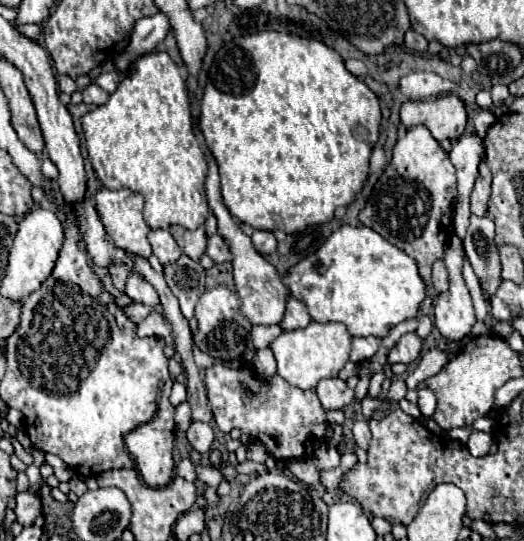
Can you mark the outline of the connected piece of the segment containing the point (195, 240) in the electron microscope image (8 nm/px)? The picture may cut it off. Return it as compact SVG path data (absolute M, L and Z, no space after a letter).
M171 226L169 232L173 234L175 242L183 250L183 254L187 254L189 258L199 260L205 254L205 248L207 248L205 226L199 226L197 230L185 230L185 228L179 228L179 226Z

